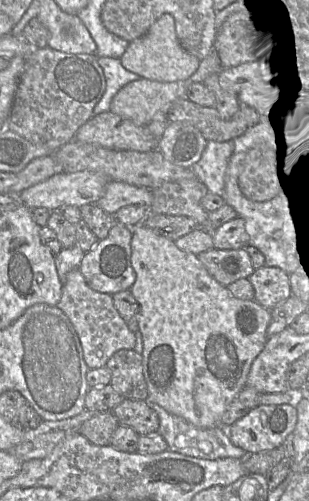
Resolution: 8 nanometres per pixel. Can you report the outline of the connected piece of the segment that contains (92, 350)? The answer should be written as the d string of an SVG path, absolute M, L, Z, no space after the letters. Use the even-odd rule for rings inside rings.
M79 268L70 271L62 286L58 306L73 324L83 349L83 358L89 369L107 365L111 356L122 349L134 349L136 335L114 306L112 295L93 290L86 283Z

